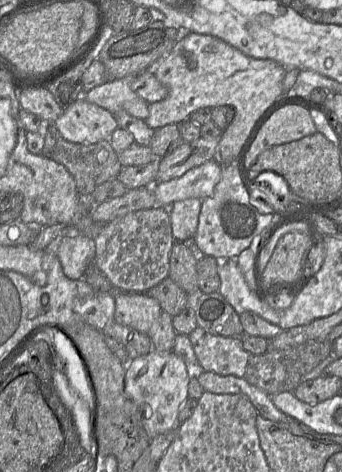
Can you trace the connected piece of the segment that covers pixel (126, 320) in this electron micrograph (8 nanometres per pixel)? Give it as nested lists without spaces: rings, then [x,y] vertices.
[[[117,292],[114,301],[114,321],[142,333],[149,332],[162,312],[158,301],[146,293]]]

